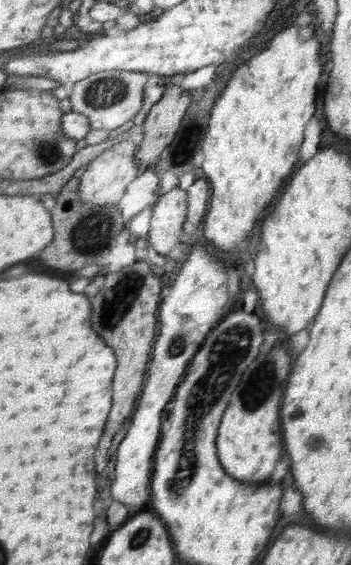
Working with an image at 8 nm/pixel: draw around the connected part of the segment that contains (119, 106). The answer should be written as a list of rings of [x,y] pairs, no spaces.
[[[105,70],[91,74],[82,81],[75,82],[68,100],[71,110],[88,117],[92,130],[106,129],[111,131],[136,116],[142,108],[144,85],[149,73],[127,70]]]

